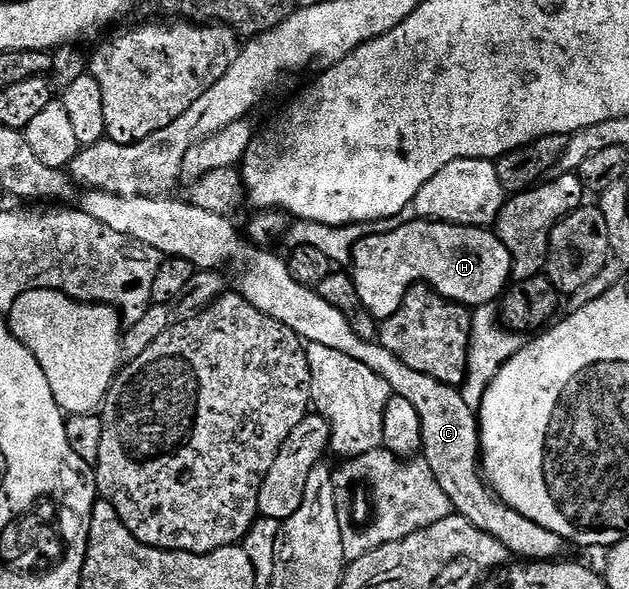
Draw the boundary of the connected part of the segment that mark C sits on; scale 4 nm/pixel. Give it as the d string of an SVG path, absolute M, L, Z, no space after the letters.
M88 190L83 195L84 197L78 204L79 211L90 214L90 218L98 218L98 222L102 222L102 226L110 226L110 230L116 231L117 234L126 234L130 238L158 250L161 257L186 259L187 262L193 264L196 270L220 270L223 264L228 264L232 260L233 266L240 271L236 276L236 284L234 284L235 291L244 296L246 302L250 302L250 306L254 306L258 310L262 310L262 314L290 326L290 330L294 330L294 334L308 344L330 346L330 350L339 350L342 354L350 354L350 358L370 366L370 370L374 370L392 387L395 395L410 398L414 410L418 410L418 418L422 420L420 452L430 468L434 470L434 475L439 485L442 486L442 490L450 498L455 515L466 518L466 522L478 526L478 530L490 534L490 538L498 538L498 542L502 542L502 546L506 546L508 553L521 561L552 562L561 555L559 552L566 548L566 541L561 536L554 534L554 530L546 530L546 526L538 526L538 522L530 522L530 518L526 518L522 514L518 514L518 510L506 506L500 501L499 496L488 487L487 480L481 475L480 422L474 409L466 404L459 387L438 382L438 378L430 378L430 374L418 374L418 370L410 370L410 366L406 366L406 362L394 358L394 354L390 354L390 350L383 348L380 343L358 338L358 334L354 334L354 330L350 330L350 322L346 322L346 318L342 318L341 312L334 310L334 306L330 306L330 302L326 302L326 298L322 298L319 291L294 282L294 278L290 278L287 263L281 257L279 260L274 253L264 252L268 250L249 242L242 235L242 232L242 237L240 237L239 230L231 224L233 221L229 217L206 214L206 210L198 210L198 206L194 206L187 199L167 200L169 197L164 194L158 196L119 196L109 192Z

